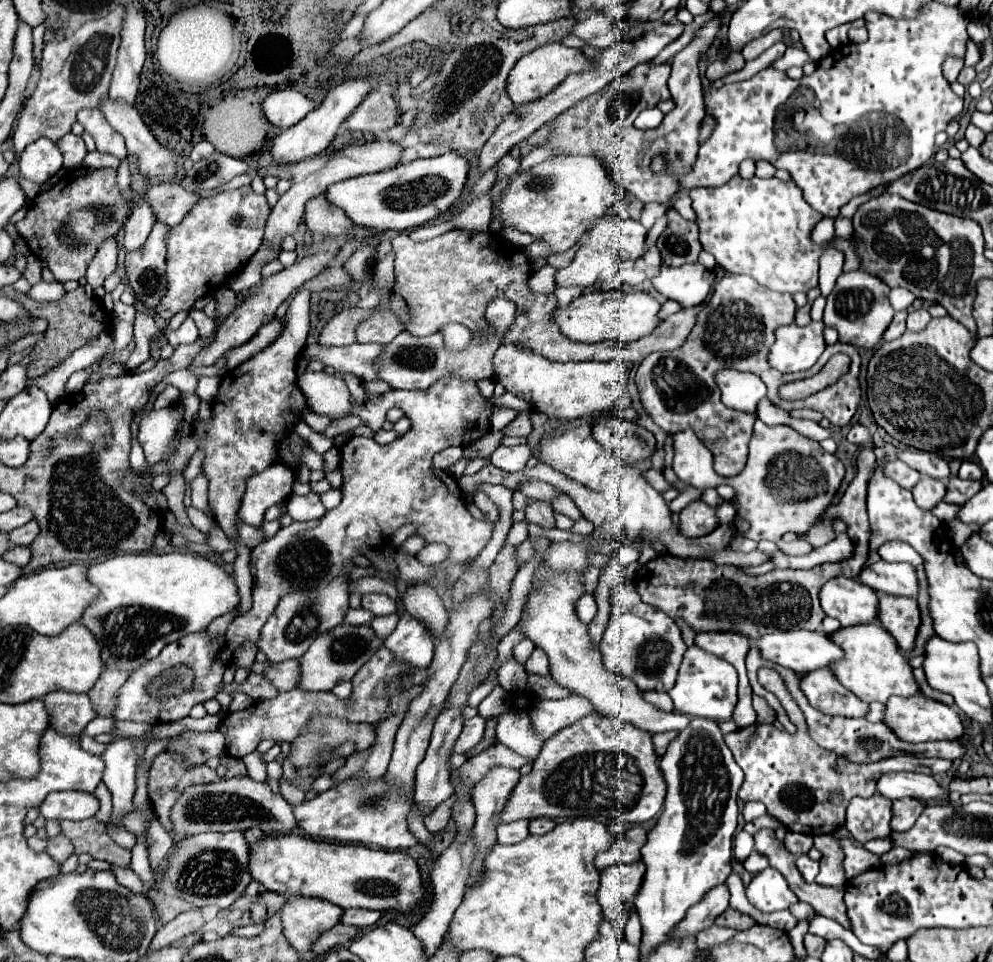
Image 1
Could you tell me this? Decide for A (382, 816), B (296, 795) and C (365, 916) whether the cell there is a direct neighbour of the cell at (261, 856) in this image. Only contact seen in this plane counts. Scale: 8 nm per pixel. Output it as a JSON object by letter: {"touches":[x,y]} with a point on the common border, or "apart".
{"A":{"touches":[354,844]},"B":"apart","C":{"touches":[366,908]}}

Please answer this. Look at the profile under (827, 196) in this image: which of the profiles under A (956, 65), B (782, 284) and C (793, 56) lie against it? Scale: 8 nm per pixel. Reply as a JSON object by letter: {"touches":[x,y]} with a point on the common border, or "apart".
{"A":{"touches":[944,63]},"B":{"touches":[805,198]},"C":{"touches":[777,68]}}

